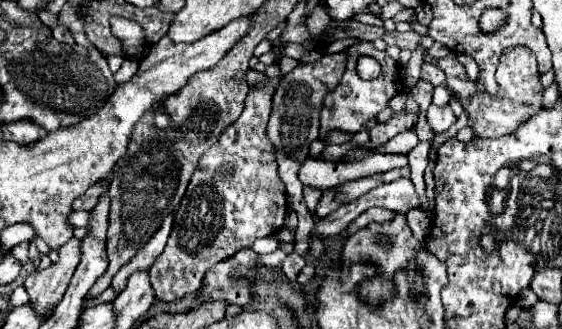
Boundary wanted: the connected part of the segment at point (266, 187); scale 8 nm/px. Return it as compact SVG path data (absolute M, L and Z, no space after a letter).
M279 58L267 66L265 78L265 82L257 82L249 88L243 114L227 126L217 144L199 158L187 192L175 212L167 246L149 270L157 300L173 302L189 292L197 292L205 272L213 264L231 258L243 248L251 248L257 238L273 236L283 226L287 216L285 184L277 172L275 148L267 138L273 94L281 80Z

